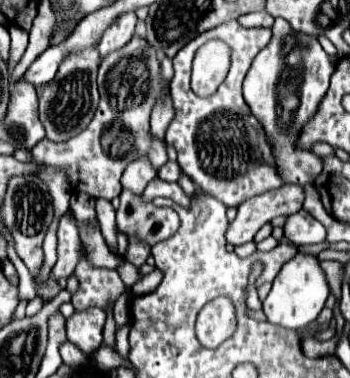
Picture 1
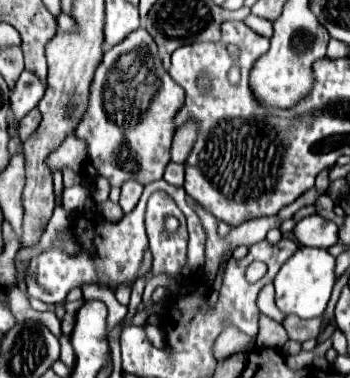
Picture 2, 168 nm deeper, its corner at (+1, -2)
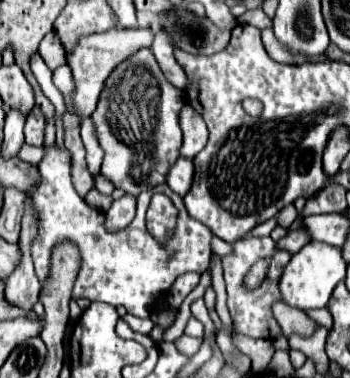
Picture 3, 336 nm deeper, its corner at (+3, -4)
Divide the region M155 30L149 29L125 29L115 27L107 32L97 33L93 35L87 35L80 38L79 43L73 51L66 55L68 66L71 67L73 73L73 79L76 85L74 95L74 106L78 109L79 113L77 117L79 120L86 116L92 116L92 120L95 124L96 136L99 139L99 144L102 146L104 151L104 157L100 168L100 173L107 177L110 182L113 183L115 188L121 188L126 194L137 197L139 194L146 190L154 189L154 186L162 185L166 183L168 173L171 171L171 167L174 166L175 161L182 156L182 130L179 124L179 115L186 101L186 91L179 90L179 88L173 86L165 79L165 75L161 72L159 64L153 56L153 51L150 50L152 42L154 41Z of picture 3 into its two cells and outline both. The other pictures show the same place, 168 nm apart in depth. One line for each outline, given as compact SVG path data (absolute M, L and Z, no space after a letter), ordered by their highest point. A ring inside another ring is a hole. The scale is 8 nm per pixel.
M115 27L107 32L80 38L74 50L66 55L66 64L71 67L76 85L74 106L79 111L77 114L79 120L93 115L105 82L115 68L119 66L119 63L131 58L133 54L141 49L151 49L154 35L155 30L153 28L125 29Z
M141 49L131 58L120 62L107 78L92 115L96 136L104 151L100 173L107 177L115 188L121 188L126 194L134 197L146 190L154 189L154 186L165 184L171 167L182 156L179 115L185 103L186 91L179 90L165 79L152 50Z

